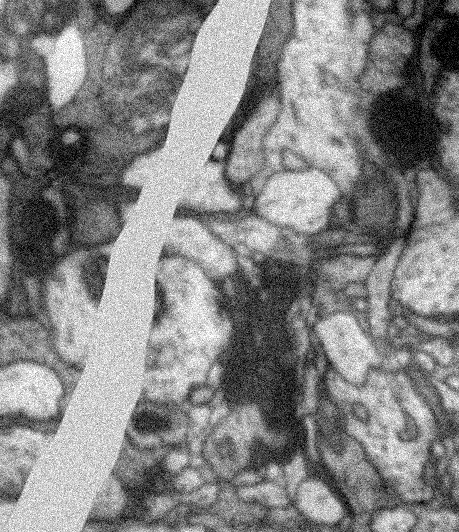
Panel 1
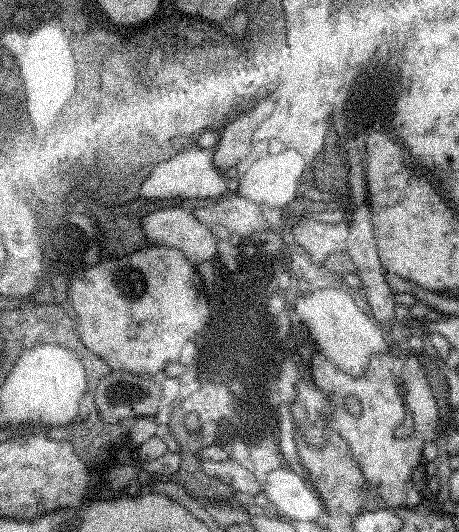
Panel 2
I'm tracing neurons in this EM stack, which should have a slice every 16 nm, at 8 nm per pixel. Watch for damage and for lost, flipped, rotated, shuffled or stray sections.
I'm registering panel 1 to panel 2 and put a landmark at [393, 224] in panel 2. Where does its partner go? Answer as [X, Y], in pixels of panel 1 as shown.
[419, 256]

